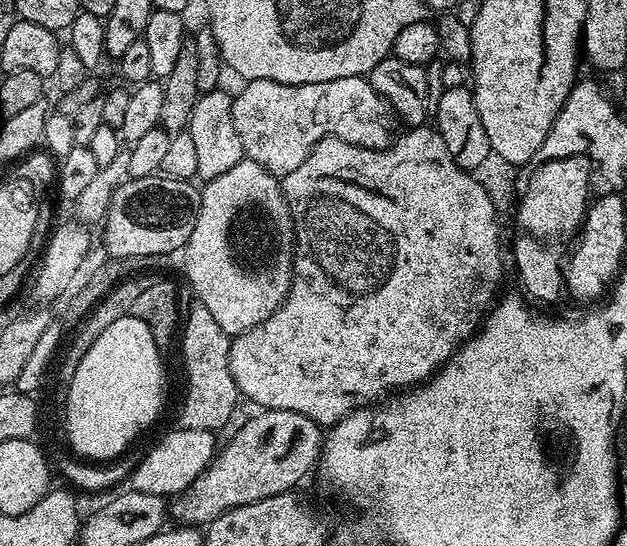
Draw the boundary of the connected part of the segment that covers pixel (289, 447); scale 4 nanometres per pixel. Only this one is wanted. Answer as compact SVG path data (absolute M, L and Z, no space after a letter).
M267 408L254 416L234 434L229 445L214 455L208 468L195 478L187 491L172 501L171 516L181 526L207 526L219 514L235 506L247 506L275 494L294 491L297 483L318 467L323 443L323 428L295 410Z

